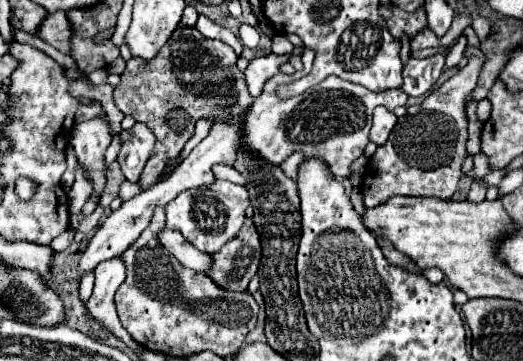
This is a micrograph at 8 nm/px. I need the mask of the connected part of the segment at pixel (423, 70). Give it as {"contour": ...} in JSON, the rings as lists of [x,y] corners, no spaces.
{"contour":[[[410,55],[402,69],[404,81],[400,89],[406,95],[420,97],[434,87],[434,83],[442,75],[442,69],[444,69],[444,59],[416,59]]]}

